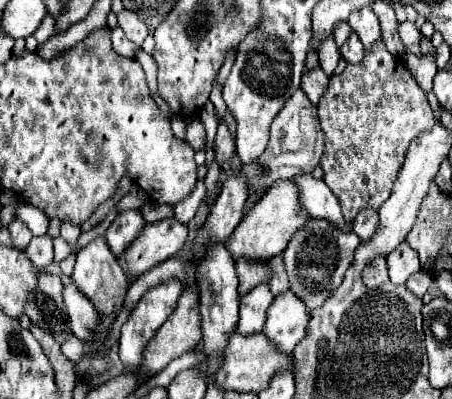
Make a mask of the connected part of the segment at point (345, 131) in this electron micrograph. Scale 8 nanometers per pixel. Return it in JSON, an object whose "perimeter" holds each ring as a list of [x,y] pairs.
{"perimeter":[[[379,42],[371,52],[365,52],[361,64],[347,64],[339,76],[331,76],[331,84],[323,100],[319,102],[319,122],[325,132],[325,152],[321,156],[321,168],[325,170],[325,182],[329,190],[339,198],[345,220],[355,220],[361,208],[381,208],[381,204],[391,194],[391,184],[399,164],[411,140],[435,126],[433,110],[427,102],[427,94],[413,80],[405,62],[391,56],[383,42]]]}

